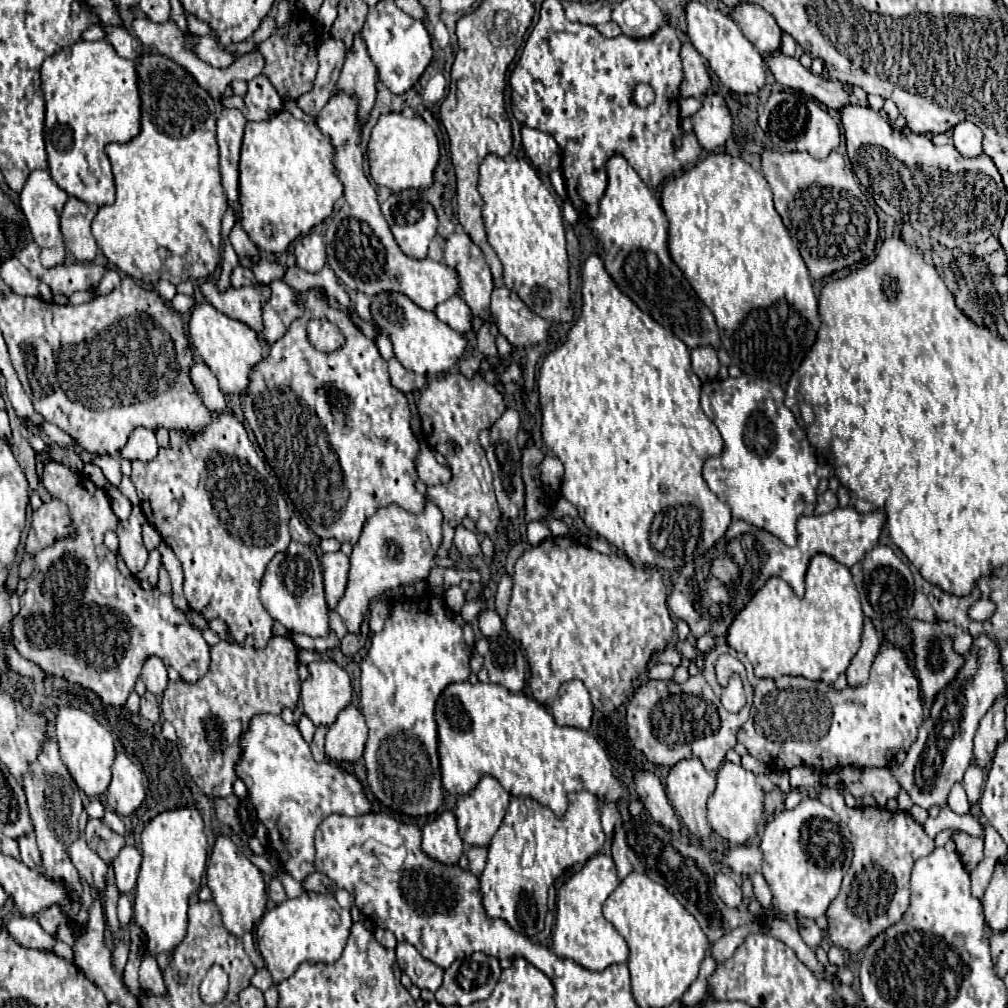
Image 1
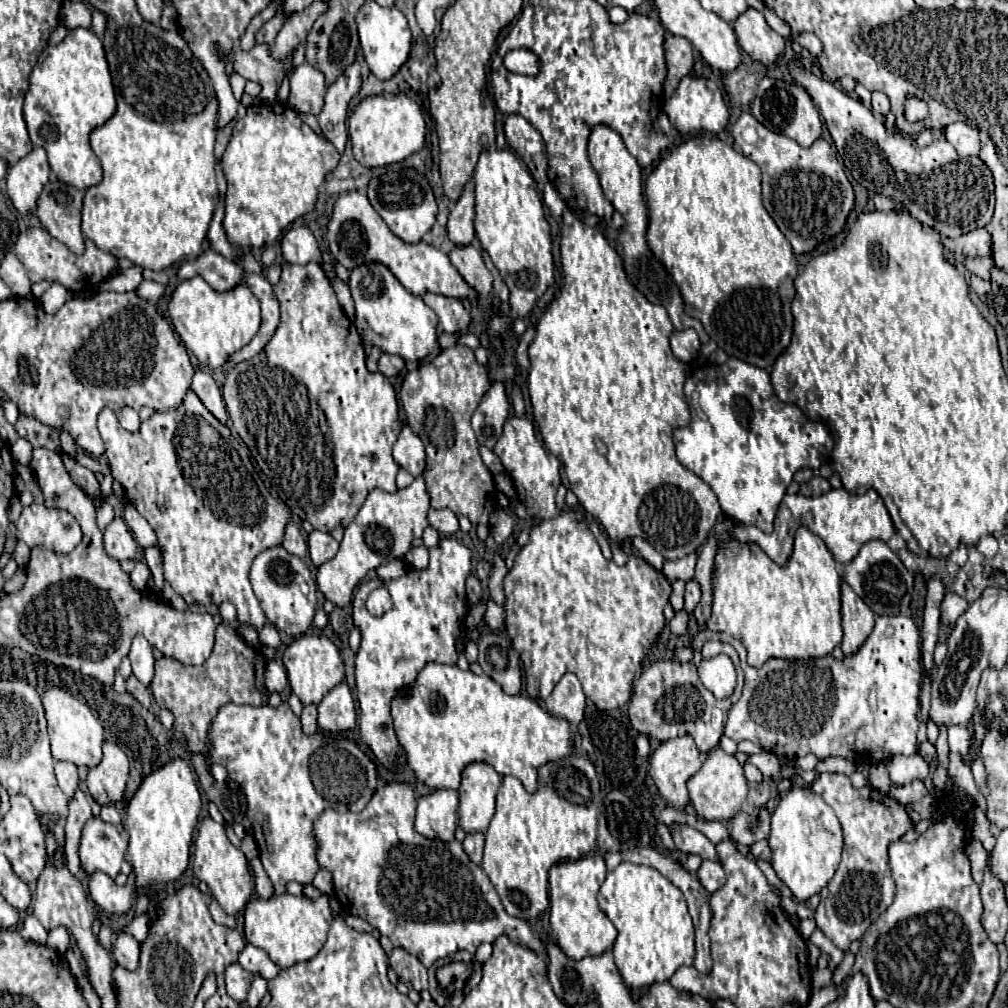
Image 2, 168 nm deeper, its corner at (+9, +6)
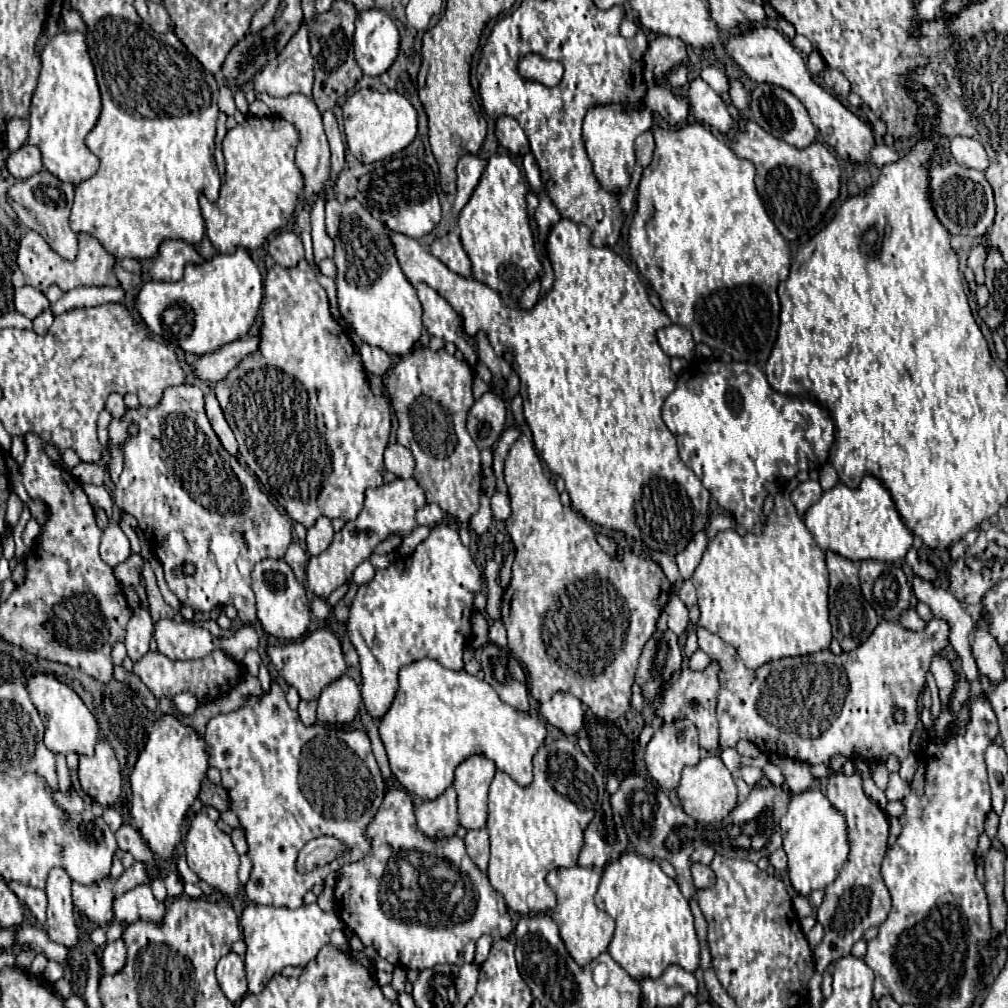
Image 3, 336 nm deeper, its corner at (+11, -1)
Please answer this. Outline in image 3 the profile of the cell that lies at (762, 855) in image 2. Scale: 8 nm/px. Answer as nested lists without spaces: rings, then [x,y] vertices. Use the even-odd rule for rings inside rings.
[[[777,849],[769,859],[771,859],[771,865],[775,867],[775,871],[777,871],[777,873],[787,871],[787,855],[785,855],[785,851],[783,851],[783,849]]]

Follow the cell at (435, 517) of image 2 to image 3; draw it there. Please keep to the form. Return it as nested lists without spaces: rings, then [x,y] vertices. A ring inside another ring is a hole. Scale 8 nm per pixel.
[[[425,503],[419,511],[417,511],[417,515],[415,515],[415,519],[417,519],[417,525],[427,525],[427,527],[435,527],[435,525],[439,525],[441,521],[443,521],[443,511],[439,509],[439,505],[435,505],[435,503]]]

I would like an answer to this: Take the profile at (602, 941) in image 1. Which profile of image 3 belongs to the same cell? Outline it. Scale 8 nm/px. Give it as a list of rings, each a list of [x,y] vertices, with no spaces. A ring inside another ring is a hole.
[[[581,865],[559,867],[547,875],[547,885],[557,895],[557,907],[551,911],[551,917],[559,925],[559,933],[567,951],[579,965],[587,965],[603,951],[607,951],[615,931],[615,919],[605,911],[601,911],[593,901],[595,891],[599,887],[599,879],[601,875],[595,873],[593,867],[581,867]]]

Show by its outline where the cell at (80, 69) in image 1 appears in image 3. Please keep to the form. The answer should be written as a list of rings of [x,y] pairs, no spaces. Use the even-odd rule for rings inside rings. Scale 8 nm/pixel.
[[[83,33],[53,35],[41,53],[41,75],[31,101],[29,143],[39,147],[43,167],[61,181],[79,185],[99,169],[99,159],[85,147],[85,137],[95,127],[99,109],[99,87]]]

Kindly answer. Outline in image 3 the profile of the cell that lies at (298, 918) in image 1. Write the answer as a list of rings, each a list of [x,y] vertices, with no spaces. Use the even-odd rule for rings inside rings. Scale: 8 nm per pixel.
[[[317,903],[301,905],[299,909],[289,907],[261,907],[249,905],[241,915],[243,937],[245,937],[245,973],[249,983],[249,993],[261,993],[263,985],[287,965],[307,965],[317,957],[319,949],[329,943],[329,935],[335,929],[345,929],[335,911],[323,911]]]

